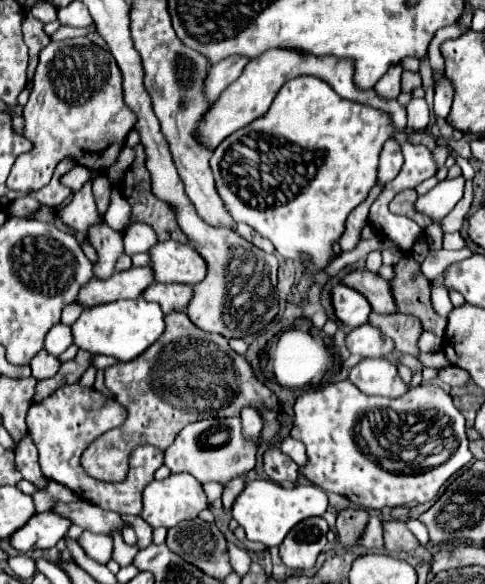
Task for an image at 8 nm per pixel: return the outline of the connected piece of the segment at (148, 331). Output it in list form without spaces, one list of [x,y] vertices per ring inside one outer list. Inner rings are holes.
[[[144,298],[136,300],[118,300],[102,306],[92,306],[82,312],[82,316],[72,324],[72,334],[76,330],[76,346],[88,350],[92,354],[114,356],[120,362],[134,360],[140,356],[150,344],[154,344],[164,332],[164,312],[160,304],[148,302]]]

